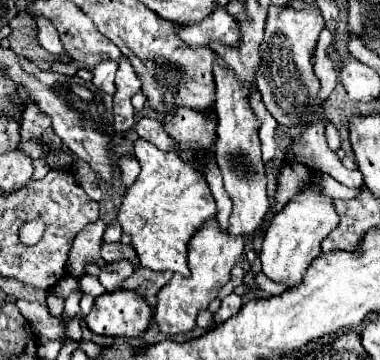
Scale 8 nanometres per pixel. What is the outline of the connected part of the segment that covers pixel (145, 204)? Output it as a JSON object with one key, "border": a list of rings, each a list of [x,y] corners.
{"border":[[[138,138],[134,142],[134,156],[142,172],[124,194],[118,208],[118,222],[122,232],[132,238],[132,246],[144,268],[170,270],[188,276],[188,240],[208,218],[216,216],[216,204],[206,180],[190,166],[186,166],[174,152],[162,152],[154,144]]]}

